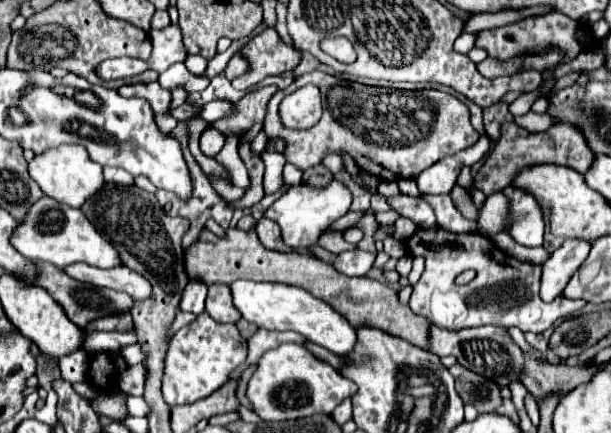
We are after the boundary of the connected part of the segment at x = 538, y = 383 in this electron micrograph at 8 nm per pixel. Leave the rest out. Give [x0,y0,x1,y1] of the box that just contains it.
[521,352,595,400]

